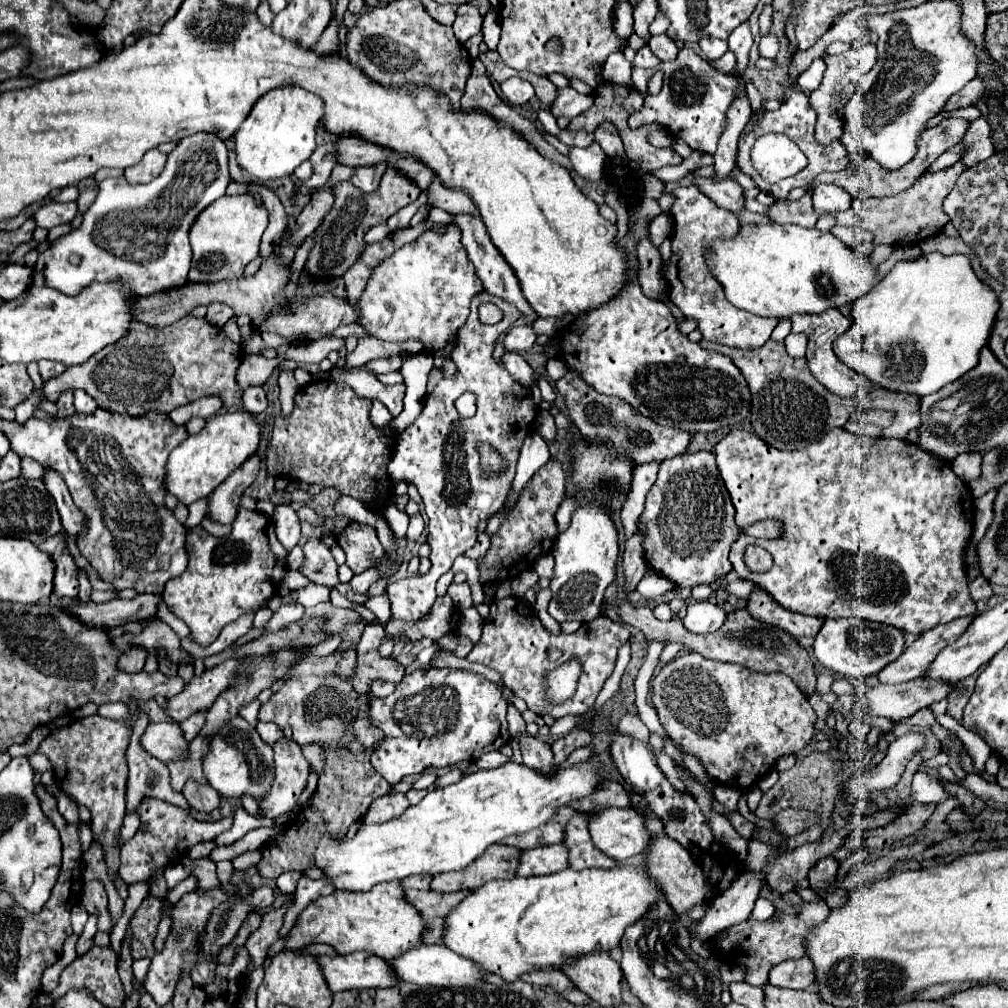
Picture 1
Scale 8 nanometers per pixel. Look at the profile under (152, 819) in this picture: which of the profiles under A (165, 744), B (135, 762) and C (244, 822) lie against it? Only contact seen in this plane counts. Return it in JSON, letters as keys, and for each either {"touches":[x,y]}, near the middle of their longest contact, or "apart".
{"A":"apart","B":{"touches":[165,801]},"C":{"touches":[225,830]}}

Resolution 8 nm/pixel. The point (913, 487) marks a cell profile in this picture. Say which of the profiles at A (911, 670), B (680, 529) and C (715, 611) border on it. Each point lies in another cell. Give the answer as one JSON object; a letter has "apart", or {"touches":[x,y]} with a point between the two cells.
{"A":{"touches":[945,623]},"B":{"touches":[732,506]},"C":"apart"}

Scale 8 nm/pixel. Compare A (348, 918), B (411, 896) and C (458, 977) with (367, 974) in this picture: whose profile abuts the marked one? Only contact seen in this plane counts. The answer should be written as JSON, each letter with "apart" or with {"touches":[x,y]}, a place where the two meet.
{"A":{"touches":[364,952]},"B":"apart","C":{"touches":[391,972]}}

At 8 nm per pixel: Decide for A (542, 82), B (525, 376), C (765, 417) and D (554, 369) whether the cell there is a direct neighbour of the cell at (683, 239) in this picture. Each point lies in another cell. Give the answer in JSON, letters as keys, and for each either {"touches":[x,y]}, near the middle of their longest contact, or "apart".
{"A":"apart","B":"apart","C":{"touches":[750,348]},"D":"apart"}

